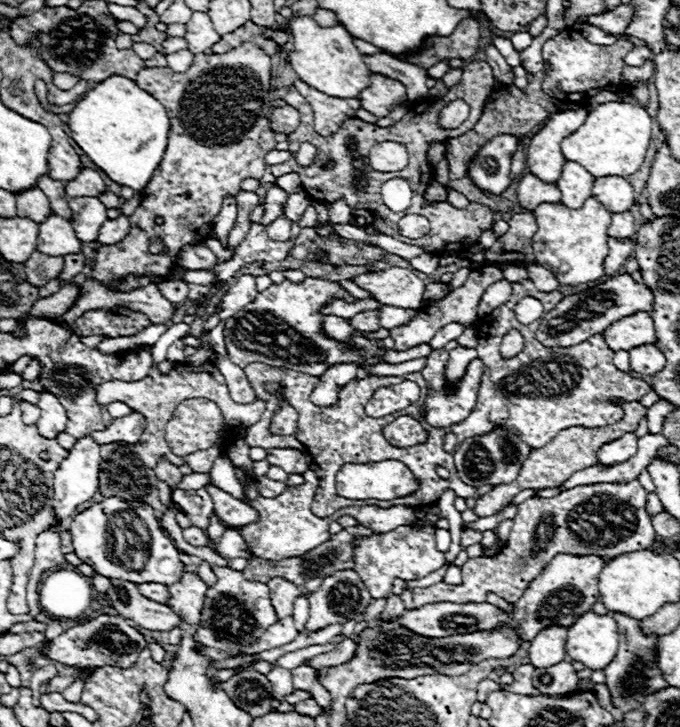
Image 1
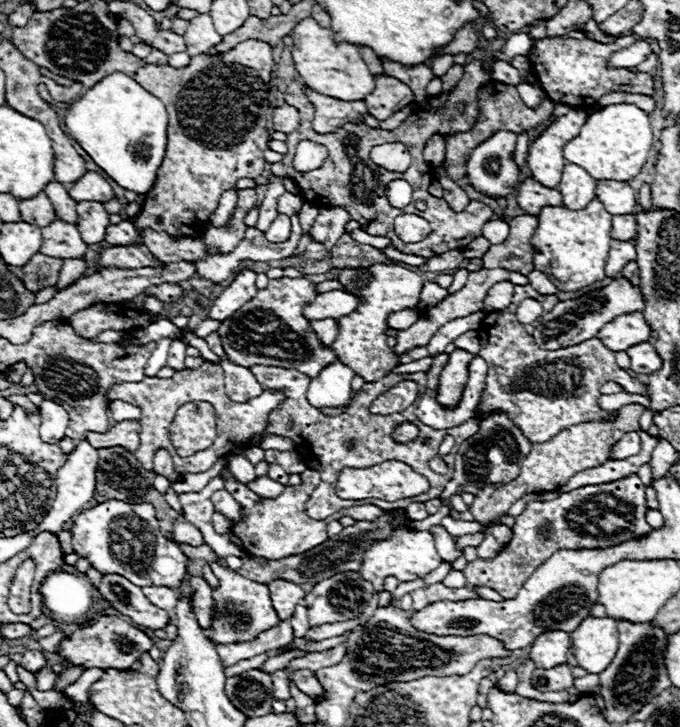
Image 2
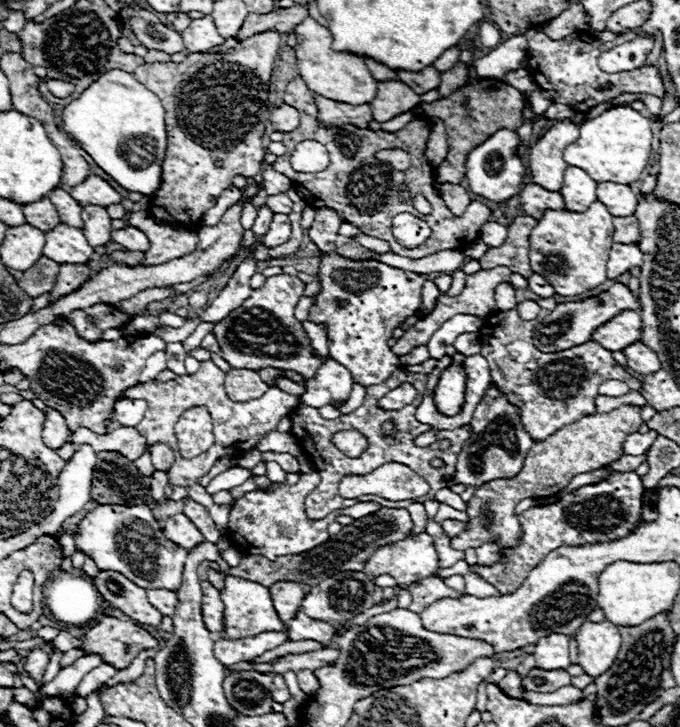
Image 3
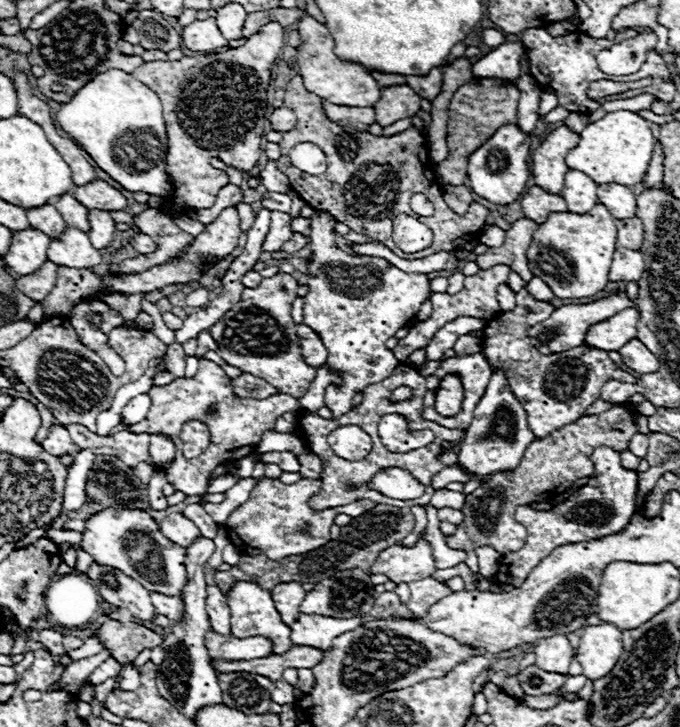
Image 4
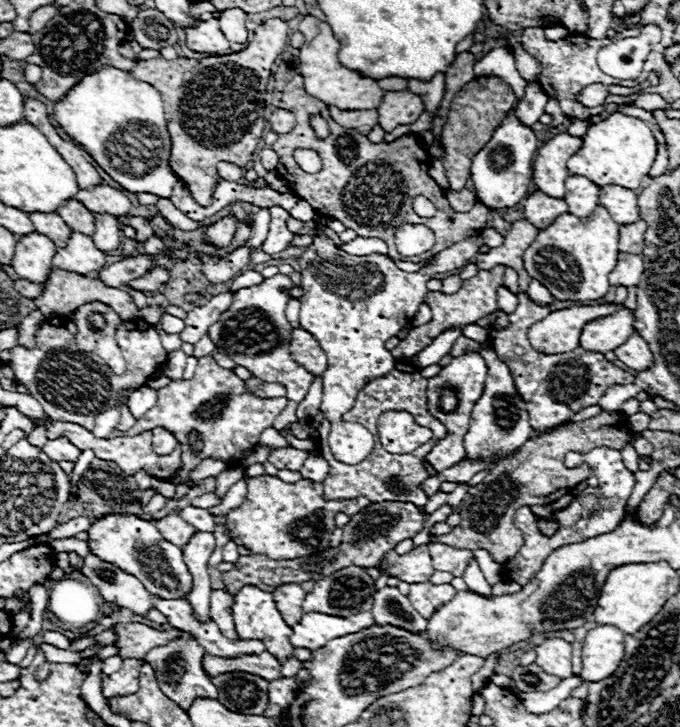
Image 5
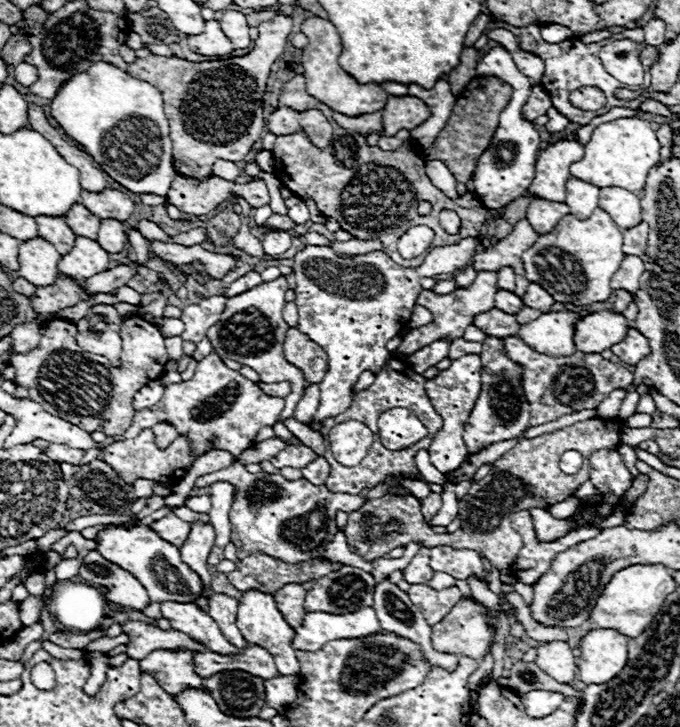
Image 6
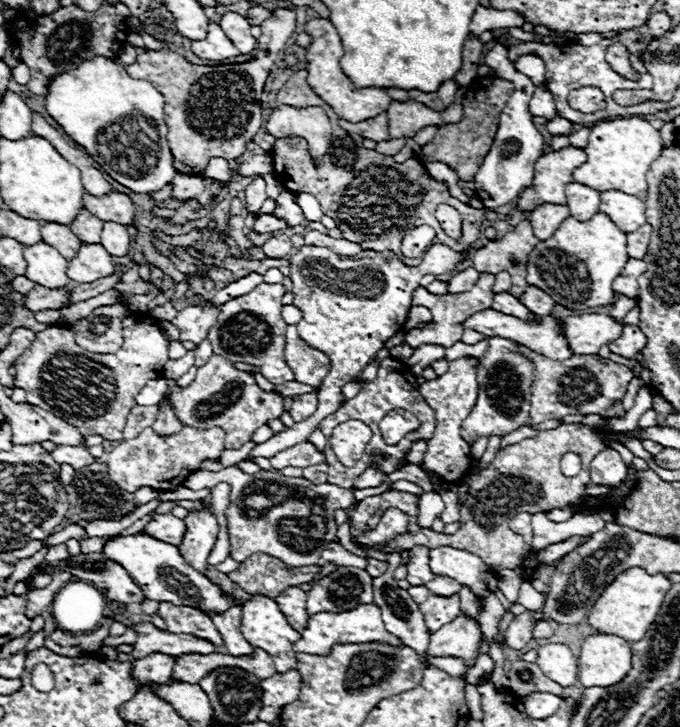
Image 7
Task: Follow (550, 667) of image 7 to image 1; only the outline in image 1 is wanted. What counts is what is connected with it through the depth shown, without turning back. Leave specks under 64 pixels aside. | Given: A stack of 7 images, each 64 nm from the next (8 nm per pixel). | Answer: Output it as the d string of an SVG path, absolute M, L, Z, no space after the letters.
M548 626L540 630L528 648L530 664L534 664L536 668L550 668L562 662L566 658L564 640L566 640L564 626Z

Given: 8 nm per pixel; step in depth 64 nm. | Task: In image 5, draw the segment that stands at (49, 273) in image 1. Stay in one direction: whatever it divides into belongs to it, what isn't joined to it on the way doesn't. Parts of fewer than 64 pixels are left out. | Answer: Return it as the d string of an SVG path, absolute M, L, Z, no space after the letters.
M20 278L20 280L16 280L16 282L14 282L14 288L16 288L16 292L20 292L22 296L36 300L38 296L42 296L42 292L44 292L46 284L48 284L48 280L46 280L46 282L40 282L40 284L36 284L36 282L22 280L22 278Z

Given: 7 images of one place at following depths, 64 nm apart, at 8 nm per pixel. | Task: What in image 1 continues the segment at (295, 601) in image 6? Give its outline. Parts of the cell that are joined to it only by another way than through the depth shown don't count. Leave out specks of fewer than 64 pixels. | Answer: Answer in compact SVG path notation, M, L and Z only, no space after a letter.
M272 578L272 580L268 580L268 588L270 588L272 606L276 608L276 616L278 618L290 616L294 600L296 600L296 596L300 596L300 588L294 586L292 582L284 580L284 578Z

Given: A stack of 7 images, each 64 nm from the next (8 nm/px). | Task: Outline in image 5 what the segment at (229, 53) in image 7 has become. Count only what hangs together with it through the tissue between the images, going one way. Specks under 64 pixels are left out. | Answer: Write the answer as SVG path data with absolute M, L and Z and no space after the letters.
M200 20L196 26L186 28L186 46L202 54L224 54L230 48L230 42L218 28L218 20Z

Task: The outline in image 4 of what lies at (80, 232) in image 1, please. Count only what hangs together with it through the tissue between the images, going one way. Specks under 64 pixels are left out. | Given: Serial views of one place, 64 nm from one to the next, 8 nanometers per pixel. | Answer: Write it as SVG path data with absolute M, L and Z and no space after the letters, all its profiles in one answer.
M88 210L88 222L90 222L90 232L88 232L88 238L90 238L90 244L94 248L106 248L110 246L112 238L114 238L114 220L110 218L110 212L104 212L104 210Z

